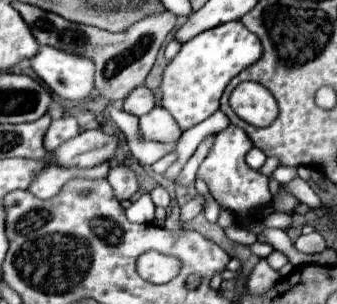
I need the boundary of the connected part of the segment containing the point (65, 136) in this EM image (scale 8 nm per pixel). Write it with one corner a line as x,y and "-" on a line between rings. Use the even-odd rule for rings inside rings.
63,116
63,118
55,120
55,122
51,122
43,144
45,144
47,150
55,150
61,142
77,136
79,132
81,132
81,128
79,128
77,120
73,116

